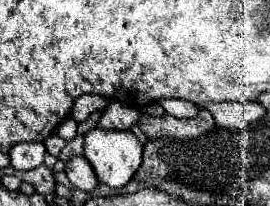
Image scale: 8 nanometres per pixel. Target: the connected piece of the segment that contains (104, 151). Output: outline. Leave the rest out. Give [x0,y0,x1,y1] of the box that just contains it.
[83,129,143,189]

